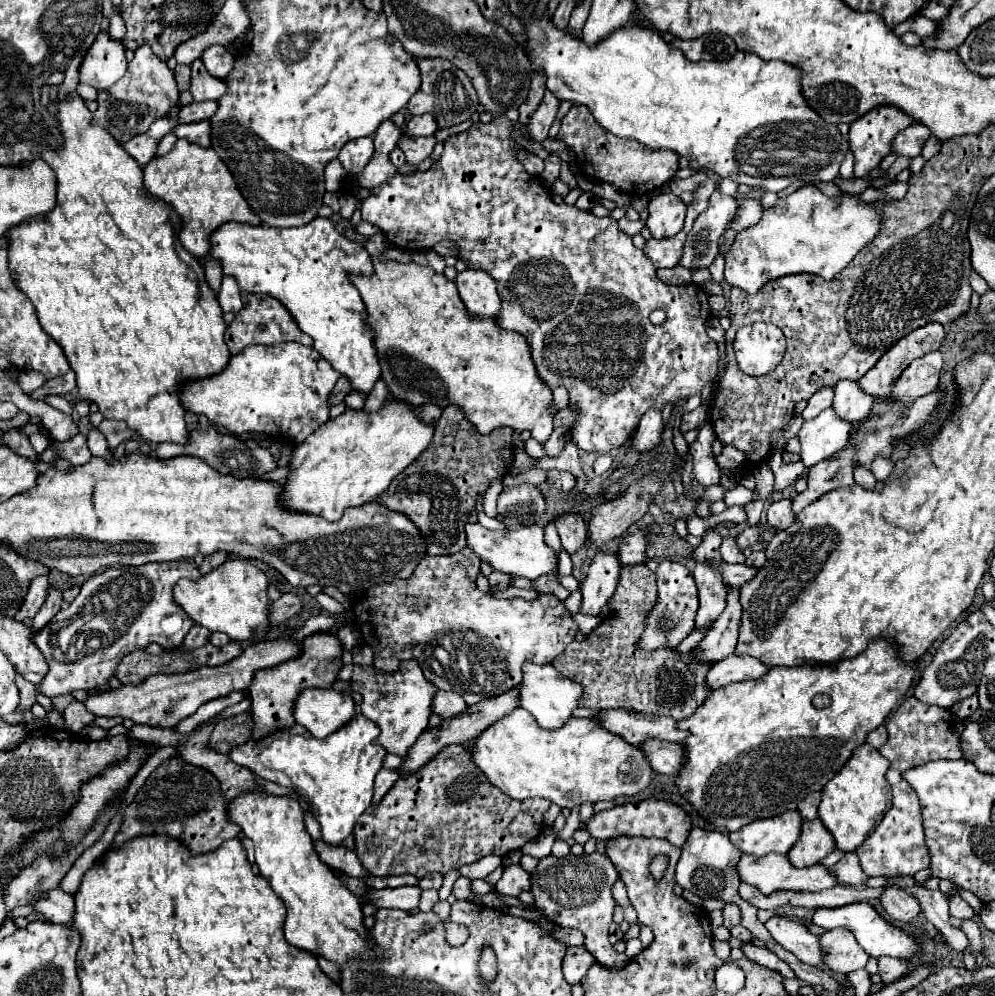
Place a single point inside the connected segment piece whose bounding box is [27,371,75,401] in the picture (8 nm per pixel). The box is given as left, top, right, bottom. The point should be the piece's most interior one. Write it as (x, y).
(65, 384)

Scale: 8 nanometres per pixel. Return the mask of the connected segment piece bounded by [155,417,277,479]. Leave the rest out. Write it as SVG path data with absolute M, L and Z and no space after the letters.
M199 417L199 425L191 431L189 435L189 441L185 445L177 445L177 443L161 443L157 445L155 453L161 457L161 459L171 459L171 457L177 457L177 455L193 455L193 457L199 457L201 461L205 461L209 467L213 467L215 471L223 473L223 475L233 475L237 479L247 479L247 477L253 477L253 475L263 475L267 471L273 471L277 467L273 455L263 449L263 447L257 447L257 449L249 449L239 437L233 437L233 435L223 435L219 431L215 431L205 417Z

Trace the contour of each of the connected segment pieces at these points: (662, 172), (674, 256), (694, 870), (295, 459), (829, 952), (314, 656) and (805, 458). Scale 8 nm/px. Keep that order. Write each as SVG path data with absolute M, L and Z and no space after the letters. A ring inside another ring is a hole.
M573 105L569 109L569 113L561 121L557 137L575 153L585 175L589 175L595 181L611 183L629 195L645 195L655 187L661 187L663 183L673 179L675 171L679 169L677 153L669 153L663 149L649 149L639 141L619 139L611 135L609 131L601 129L601 125L597 125L591 111L583 105Z
M681 231L675 237L669 237L669 239L653 239L653 237L647 239L645 245L643 245L643 251L651 259L655 269L673 267L681 259L683 243L685 243L685 233Z
M693 829L683 845L683 853L681 853L681 859L677 863L677 869L675 869L675 883L681 885L683 889L695 893L697 897L701 899L721 899L725 903L737 903L741 907L741 915L743 915L743 921L741 925L747 927L757 939L765 941L765 947L777 955L783 957L783 947L777 945L771 937L769 937L769 931L765 929L763 923L757 921L757 909L753 905L749 905L747 901L743 901L739 895L737 895L737 887L739 887L739 877L737 877L737 861L741 857L741 851L737 847L733 847L733 843L729 841L727 833L719 833L719 831L705 831L705 829Z
M387 401L377 413L365 413L361 409L345 409L337 419L329 419L321 425L313 435L309 435L301 445L295 447L293 457L289 461L289 475L281 483L281 507L295 513L309 513L325 517L327 521L339 521L343 517L343 509L365 505L375 501L397 477L409 461L417 459L417 455L427 449L433 439L433 425L425 425L413 413L413 407L405 401L393 403Z
M833 929L825 931L819 937L823 949L823 963L829 973L847 975L851 971L863 969L869 961L869 955L857 945L853 933L847 929Z
M313 633L303 641L303 655L285 661L273 669L263 669L261 673L255 673L249 697L251 697L251 709L253 709L253 739L265 737L269 733L275 733L279 729L289 729L295 725L293 719L293 701L295 697L309 687L331 687L333 681L337 679L339 669L343 667L341 663L343 647L341 641L335 635L329 633ZM325 663L325 665L323 665ZM323 665L323 671L319 671Z
M825 409L815 419L805 421L797 433L801 445L801 463L805 467L813 467L815 463L843 449L847 445L851 429L853 425L839 419L833 409Z

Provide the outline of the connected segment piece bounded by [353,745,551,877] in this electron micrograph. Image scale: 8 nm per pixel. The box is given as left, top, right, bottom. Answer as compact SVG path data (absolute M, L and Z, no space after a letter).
M449 745L449 747L445 747L439 755L435 755L425 767L421 767L417 773L407 775L407 777L403 777L401 781L397 781L397 783L389 789L389 793L381 799L379 805L371 805L369 809L365 809L365 813L359 817L359 821L357 821L355 829L353 829L353 835L355 835L355 853L357 853L357 857L361 859L361 865L367 869L367 873L369 873L369 875L375 875L375 877L389 877L389 875L403 875L403 873L411 873L411 875L415 875L415 877L425 877L427 873L433 873L433 871L445 875L447 871L459 869L459 867L469 865L469 863L475 863L475 861L479 861L479 859L485 857L485 855L501 855L501 857L503 857L503 855L507 855L509 851L521 849L525 843L529 843L531 839L539 837L539 833L541 833L543 827L545 827L545 825L543 825L543 813L549 809L549 805L551 805L551 803L545 801L545 799L513 801L513 799L505 797L505 793L501 793L499 789L495 789L495 787L487 781L487 777L481 773L481 769L473 767L471 755L469 755L469 751L467 751L463 745Z

